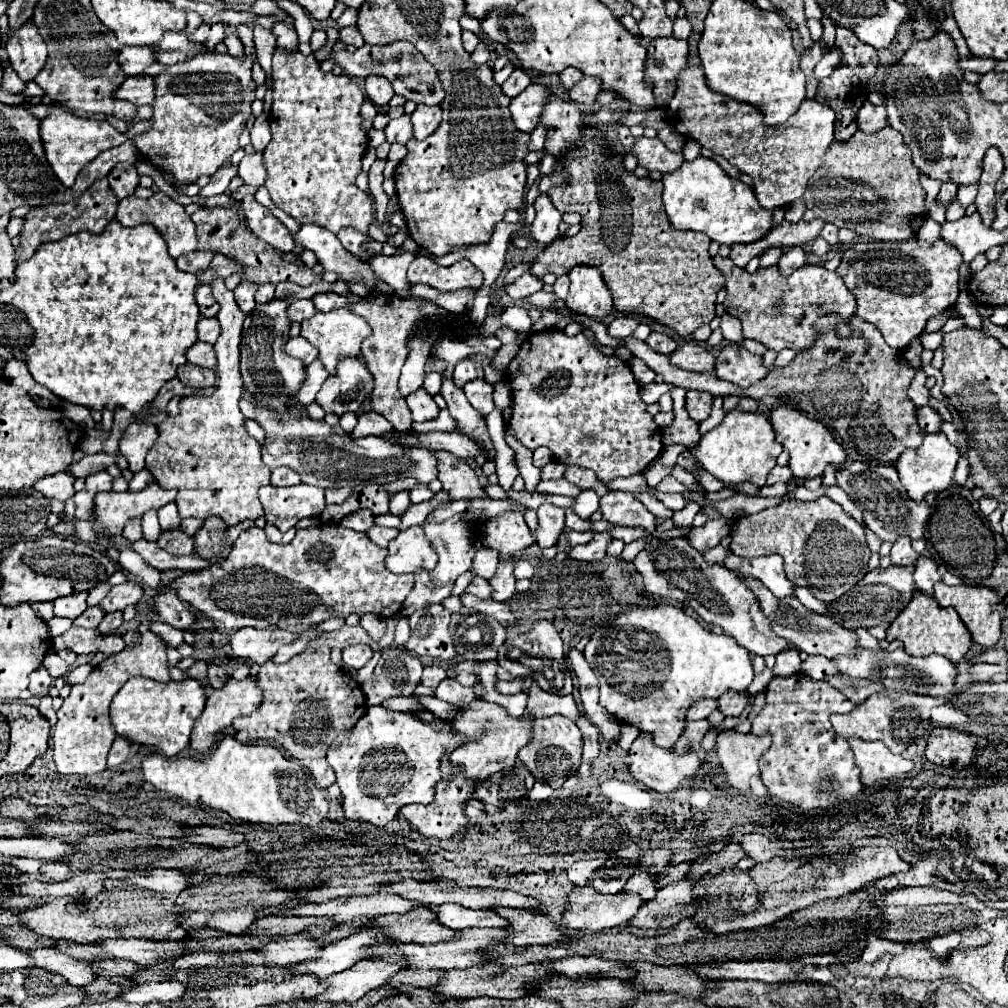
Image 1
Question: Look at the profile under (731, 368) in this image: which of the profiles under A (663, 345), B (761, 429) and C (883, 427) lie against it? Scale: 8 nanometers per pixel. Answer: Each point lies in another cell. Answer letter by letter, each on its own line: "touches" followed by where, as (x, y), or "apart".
A: apart
B: apart
C: touches (738, 384)

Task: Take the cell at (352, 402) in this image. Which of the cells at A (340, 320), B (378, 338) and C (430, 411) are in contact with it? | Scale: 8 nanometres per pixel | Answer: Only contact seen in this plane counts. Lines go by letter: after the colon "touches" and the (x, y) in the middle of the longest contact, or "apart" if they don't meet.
A: touches (339, 360)
B: touches (371, 374)
C: apart

